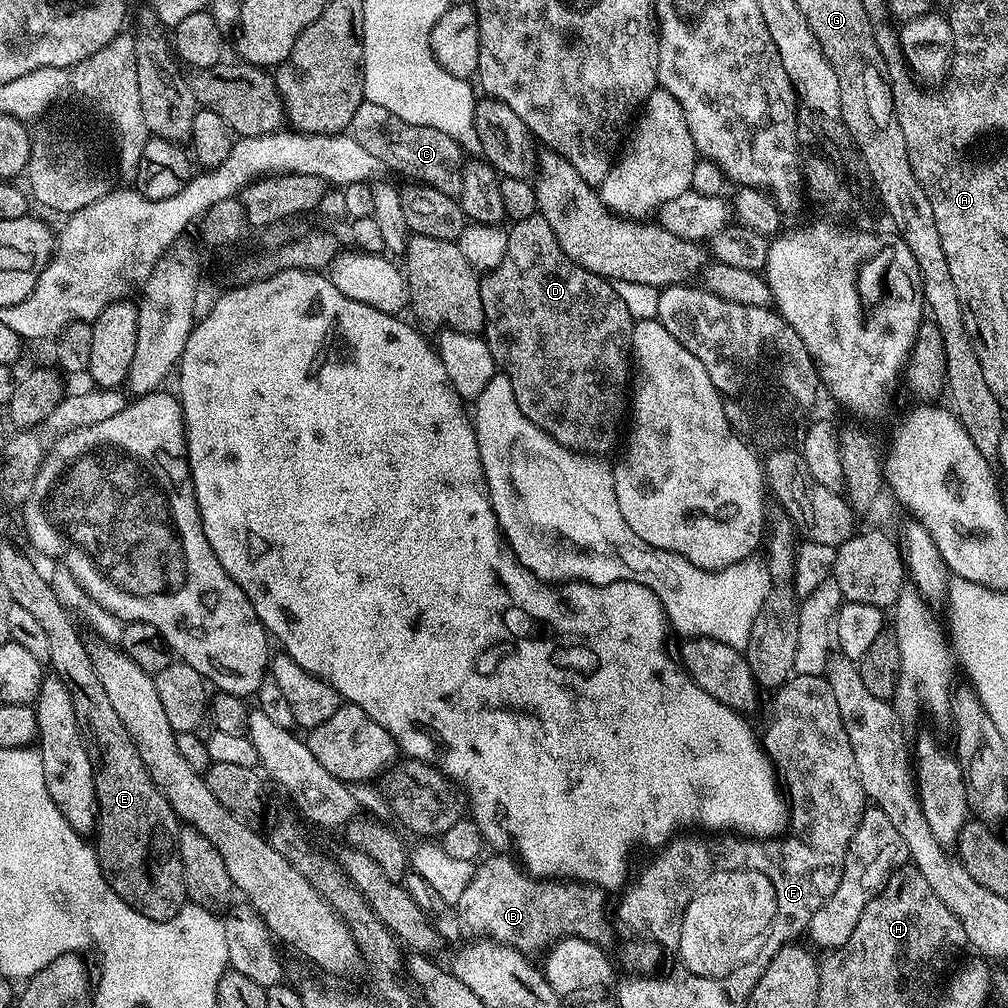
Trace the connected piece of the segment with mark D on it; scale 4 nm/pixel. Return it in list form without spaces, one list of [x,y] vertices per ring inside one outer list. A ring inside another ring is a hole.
[[[537,214],[530,218],[522,218],[515,221],[511,227],[507,229],[508,245],[502,262],[493,272],[487,273],[480,282],[482,310],[484,311],[482,335],[486,346],[490,346],[490,354],[497,369],[510,382],[510,386],[514,390],[514,402],[518,402],[518,410],[522,410],[522,414],[527,420],[541,428],[547,436],[557,440],[562,447],[573,454],[608,452],[615,446],[616,439],[620,436],[620,427],[623,424],[625,427],[626,413],[630,408],[630,365],[633,363],[632,326],[634,315],[632,316],[631,310],[628,309],[627,302],[612,289],[615,287],[605,277],[587,272],[582,265],[576,264],[568,257],[562,250],[562,246],[558,246],[558,238],[554,238],[554,230],[550,230],[550,222],[546,222],[544,216]]]

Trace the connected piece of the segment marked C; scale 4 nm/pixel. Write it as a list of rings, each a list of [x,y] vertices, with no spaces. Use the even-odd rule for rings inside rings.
[[[363,100],[354,110],[354,118],[348,124],[347,131],[369,154],[374,154],[385,169],[401,172],[409,176],[409,181],[438,190],[447,196],[459,197],[462,190],[462,178],[466,165],[466,150],[450,134],[442,134],[442,130],[434,130],[430,126],[414,126],[402,122],[390,110],[378,106],[378,102]]]

